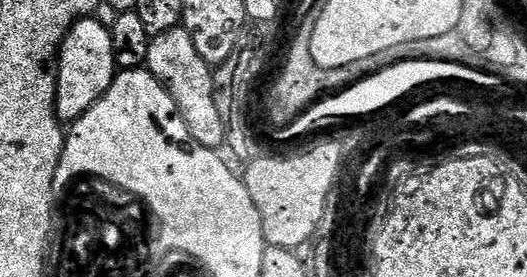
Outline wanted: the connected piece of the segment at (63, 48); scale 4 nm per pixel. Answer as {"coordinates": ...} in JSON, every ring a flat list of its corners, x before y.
{"coordinates":[[96,20,76,22,60,44,56,74,56,113,64,123,75,123,83,113,90,111,90,107,94,107,94,103,111,87,118,72,111,28,105,22,103,25]]}

